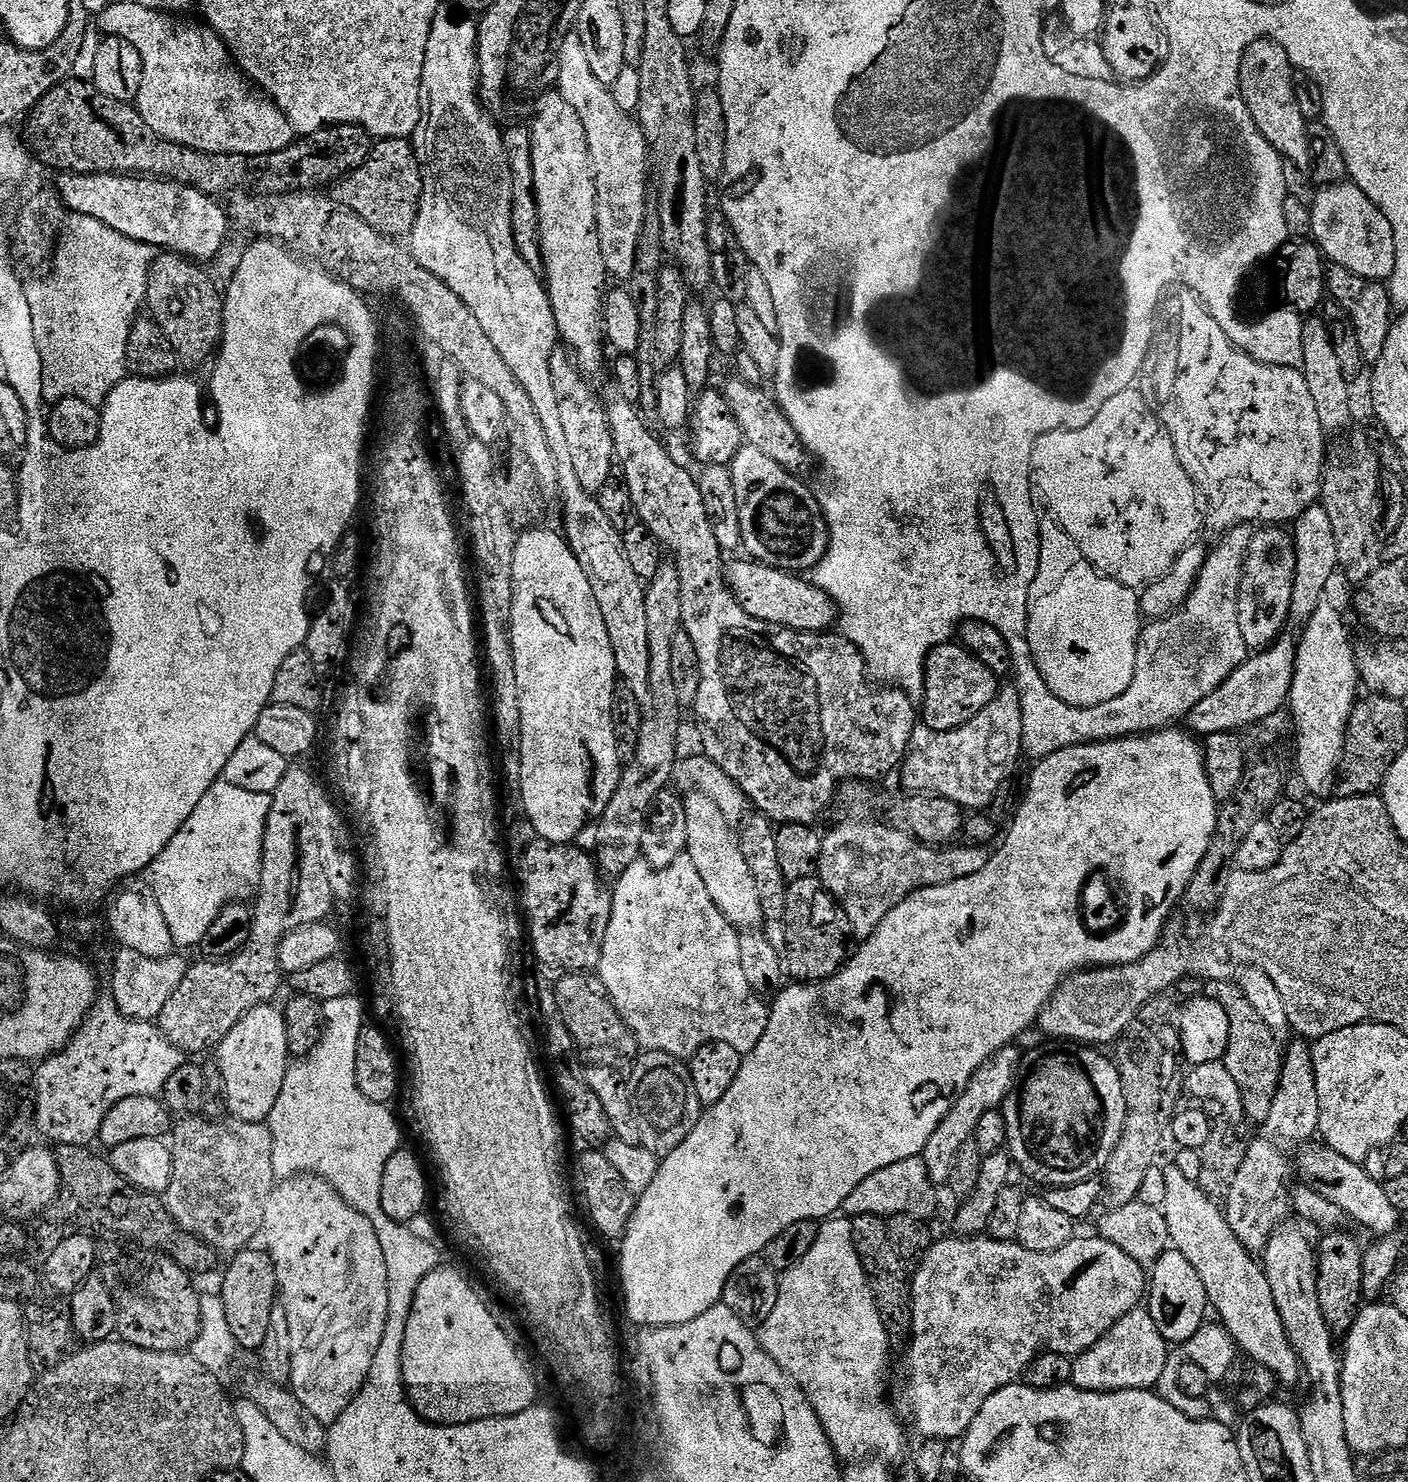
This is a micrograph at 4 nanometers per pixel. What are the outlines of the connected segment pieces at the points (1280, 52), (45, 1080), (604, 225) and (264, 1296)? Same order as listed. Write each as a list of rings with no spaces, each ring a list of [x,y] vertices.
[[[1277,40],[1254,42],[1244,55],[1244,96],[1260,127],[1285,157],[1304,156],[1308,152],[1308,116],[1296,89],[1296,72],[1292,55]]]
[[[110,994],[97,995],[95,1004],[66,1047],[42,1060],[38,1079],[40,1112],[37,1121],[41,1129],[54,1136],[59,1145],[69,1144],[79,1148],[91,1145],[91,1140],[95,1141],[100,1135],[106,1114],[110,1114],[110,1110],[118,1106],[122,1098],[160,1096],[168,1079],[185,1062],[185,1052],[174,1046],[174,1042],[170,1042],[153,1021],[128,1020],[120,1013]]]
[[[569,34],[562,42],[560,50],[560,79],[558,94],[578,114],[588,138],[588,152],[592,155],[592,166],[596,173],[596,205],[598,206],[598,236],[602,242],[602,254],[609,277],[624,282],[636,272],[636,259],[640,248],[640,235],[645,220],[650,215],[648,209],[648,160],[650,149],[648,140],[640,128],[640,121],[633,113],[622,110],[614,102],[609,85],[598,82],[594,69],[590,67],[590,54],[586,54],[586,42],[579,34]]]
[[[249,1246],[243,1252],[231,1257],[228,1269],[224,1272],[224,1285],[218,1289],[220,1301],[226,1310],[226,1322],[230,1322],[230,1334],[234,1334],[241,1349],[258,1350],[265,1341],[269,1327],[270,1312],[278,1301],[276,1267],[267,1251]]]

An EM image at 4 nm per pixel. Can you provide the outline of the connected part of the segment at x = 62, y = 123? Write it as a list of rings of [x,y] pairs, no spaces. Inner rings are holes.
[[[75,78],[63,80],[58,86],[54,86],[54,90],[50,90],[42,97],[32,109],[28,122],[35,159],[37,156],[46,167],[57,168],[57,173],[74,172],[77,176],[89,176],[95,172],[110,172],[163,178],[173,180],[176,184],[190,186],[213,198],[219,198],[223,188],[236,187],[236,184],[242,183],[258,185],[266,191],[276,188],[283,195],[287,192],[302,191],[314,183],[330,184],[333,177],[349,176],[354,170],[362,167],[372,157],[374,147],[374,137],[371,133],[358,124],[349,124],[347,128],[341,128],[339,131],[324,132],[323,135],[315,132],[303,138],[293,139],[290,146],[257,156],[255,159],[241,159],[236,154],[194,150],[190,146],[170,142],[154,130],[150,130],[142,114],[137,112],[132,104],[118,102],[99,92],[95,84]]]

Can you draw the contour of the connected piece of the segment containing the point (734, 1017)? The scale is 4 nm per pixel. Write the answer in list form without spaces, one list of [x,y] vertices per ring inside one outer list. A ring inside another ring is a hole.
[[[683,854],[672,865],[665,868],[653,867],[644,858],[635,860],[615,881],[615,884],[616,888],[611,889],[612,914],[610,926],[606,930],[606,942],[600,959],[598,975],[610,994],[612,1004],[620,1011],[620,1017],[627,1022],[629,1030],[635,1034],[637,1045],[649,1052],[665,1052],[681,1058],[696,1056],[698,1050],[702,1050],[702,1046],[706,1046],[710,1042],[730,1042],[730,1046],[734,1046],[734,1050],[738,1050],[742,1054],[753,1052],[758,1046],[758,1042],[762,1042],[762,1038],[766,1034],[770,1008],[746,980],[746,971],[742,968],[741,933],[736,925],[731,924],[722,914],[722,910],[710,896],[710,890],[706,890],[706,882],[702,882],[702,874],[698,874],[698,866],[694,866],[692,857]]]

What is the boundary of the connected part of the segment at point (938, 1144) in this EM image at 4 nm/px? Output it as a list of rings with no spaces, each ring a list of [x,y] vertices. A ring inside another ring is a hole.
[[[1009,1046],[996,1056],[992,1056],[974,1074],[970,1086],[956,1099],[956,1105],[952,1107],[950,1114],[938,1126],[934,1132],[934,1138],[930,1140],[924,1151],[922,1159],[926,1162],[926,1168],[932,1180],[938,1186],[949,1183],[955,1168],[958,1166],[959,1156],[973,1143],[979,1130],[979,1123],[988,1111],[999,1109],[1009,1099],[1008,1091],[1015,1089],[1018,1077],[1022,1072],[1022,1052],[1016,1046]]]

